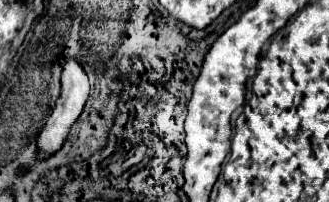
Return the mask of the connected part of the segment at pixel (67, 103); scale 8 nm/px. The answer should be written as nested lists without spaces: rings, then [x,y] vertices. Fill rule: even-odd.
[[[73,59],[67,61],[67,65],[63,69],[61,85],[63,85],[61,97],[57,99],[53,115],[49,117],[49,121],[43,127],[43,131],[39,135],[39,141],[37,141],[39,157],[51,155],[63,145],[63,141],[69,133],[69,127],[81,115],[83,105],[85,105],[87,95],[89,95],[87,75],[81,69],[81,65]]]

